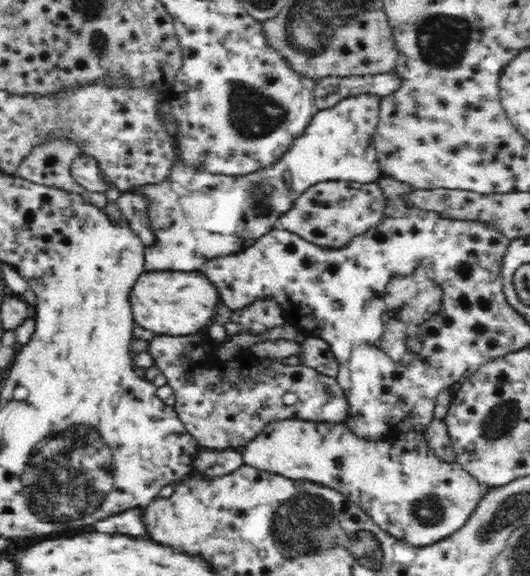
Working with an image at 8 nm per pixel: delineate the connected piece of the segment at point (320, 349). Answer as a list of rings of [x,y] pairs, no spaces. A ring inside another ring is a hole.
[[[308,337],[306,343],[301,344],[298,359],[307,366],[321,371],[324,375],[337,377],[339,363],[325,339]]]

